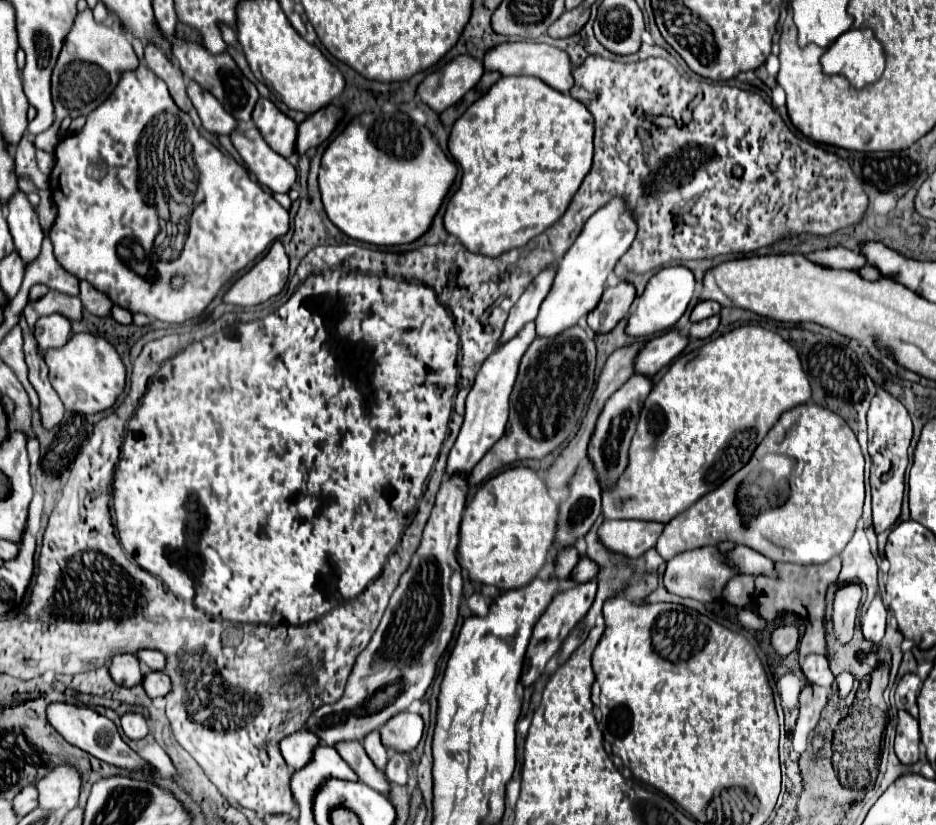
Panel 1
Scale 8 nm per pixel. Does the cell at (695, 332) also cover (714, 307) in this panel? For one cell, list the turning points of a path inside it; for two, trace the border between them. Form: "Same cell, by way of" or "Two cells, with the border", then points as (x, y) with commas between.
Two cells, with the border (693, 323), (701, 322), (706, 318), (711, 318), (712, 316), (719, 315)

